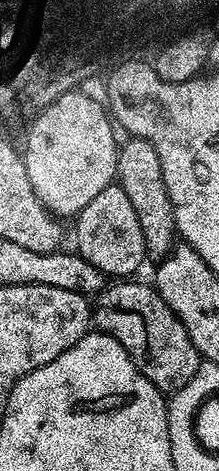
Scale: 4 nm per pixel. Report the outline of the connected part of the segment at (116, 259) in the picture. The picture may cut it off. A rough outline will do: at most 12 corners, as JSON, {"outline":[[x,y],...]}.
{"outline":[[113,182],[73,219],[74,250],[105,277],[147,259],[125,189]]}

